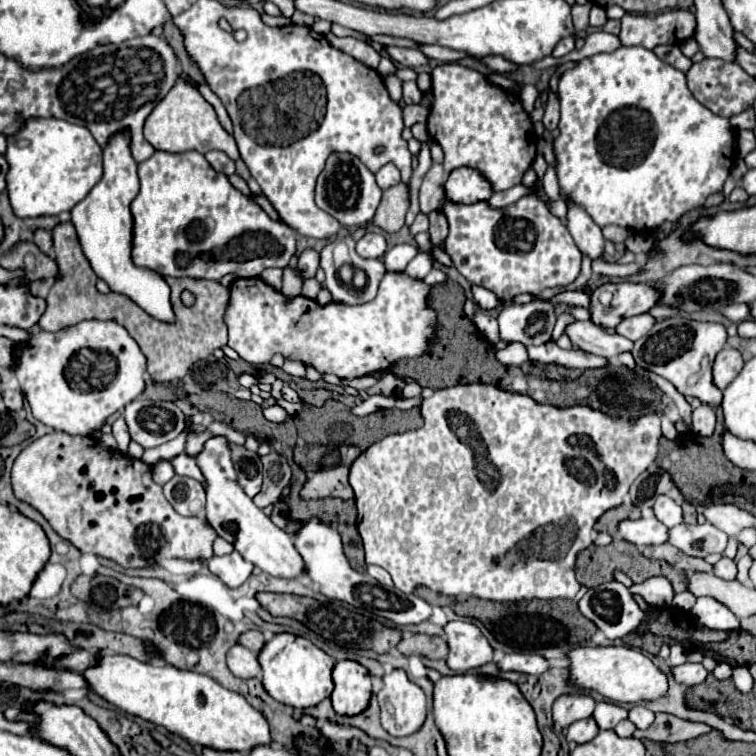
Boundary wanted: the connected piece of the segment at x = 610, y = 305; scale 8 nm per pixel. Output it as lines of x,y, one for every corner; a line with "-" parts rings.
603,283
591,295
591,321
599,327
617,327
623,319
647,313
657,303
657,293
649,285

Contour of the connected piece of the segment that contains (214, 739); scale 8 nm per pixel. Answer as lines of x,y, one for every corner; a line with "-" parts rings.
103,655
101,665
97,665
97,669
87,669
83,677
89,683
89,689
111,705
161,725
189,743
239,753
249,753
249,749
257,745
271,743
265,717
253,709
243,695
225,689
207,675
177,669
173,665
143,663
127,655

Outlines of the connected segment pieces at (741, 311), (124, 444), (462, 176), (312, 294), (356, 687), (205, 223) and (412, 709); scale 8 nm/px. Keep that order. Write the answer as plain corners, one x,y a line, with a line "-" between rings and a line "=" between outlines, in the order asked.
737,303
737,305
727,305
725,309
719,309
727,319
735,321
735,323
741,323
745,319
749,319
749,311
751,311
751,305
747,303
=
119,417
119,419
113,423
113,437
115,437
117,445
119,445
117,449
119,449
123,455
127,455
127,451
129,451
129,443
131,443
131,437
129,437
127,423
125,423
123,417
=
459,167
451,171
443,189
445,199
449,203
465,203
465,205
487,201
493,195
493,191
489,189
489,181
485,181
475,169
469,167
=
315,278
307,279
304,280
301,295
314,299
320,290
321,285
=
339,661
333,667
333,709
339,715
357,715
367,709
371,697
371,675
357,661
=
155,151
147,161
139,163
141,191
131,205
133,213
133,263
153,269
167,277
195,277
221,281
225,275
243,279
259,277
263,269
285,269
295,249
295,231
279,221
273,221
255,199
237,191
225,173
217,173
201,153
=
393,669
383,677
383,687
377,693
381,707
381,725
387,733
403,737
415,733
427,715
425,693
409,681
403,669

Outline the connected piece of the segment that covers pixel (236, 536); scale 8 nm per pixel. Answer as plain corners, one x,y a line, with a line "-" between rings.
215,435
205,441
203,451
195,457
197,467
205,477
205,517
209,525
217,531
219,537
229,541
235,551
239,551
247,561
261,567
265,573
273,577
299,579
305,575
303,561
297,549
293,547
293,539
289,533
279,529
255,503
237,481
237,471
231,461
231,445
225,435

